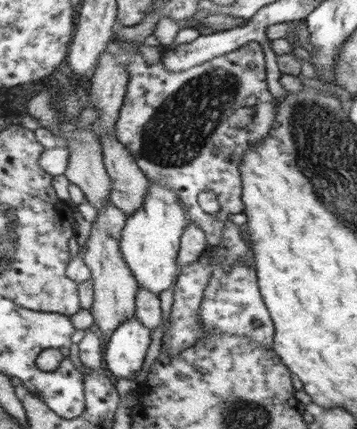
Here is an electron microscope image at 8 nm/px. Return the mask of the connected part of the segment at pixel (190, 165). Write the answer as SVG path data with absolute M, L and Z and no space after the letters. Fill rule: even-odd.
M251 41L241 48L223 53L183 72L167 70L163 66L162 59L149 65L145 63L139 50L132 52L128 48L122 48L114 57L128 72L128 85L114 128L116 138L131 151L138 167L146 174L150 182L165 183L176 192L185 206L189 220L195 222L195 225L205 233L208 245L219 245L225 217L244 212L240 173L242 156L249 147L262 143L275 120L278 103L267 87L263 48L256 41ZM249 62L255 64L253 69L249 67ZM242 106L250 106L254 113L252 121L241 131L230 125L227 120ZM203 191L213 191L217 195L220 204L217 216L209 217L200 207L198 194Z

